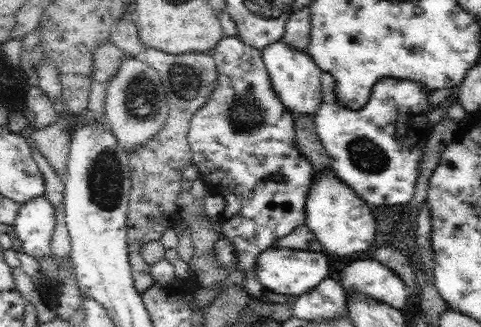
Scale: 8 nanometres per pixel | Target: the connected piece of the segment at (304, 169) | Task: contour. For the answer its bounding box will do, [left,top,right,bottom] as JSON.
[188,35,314,298]

